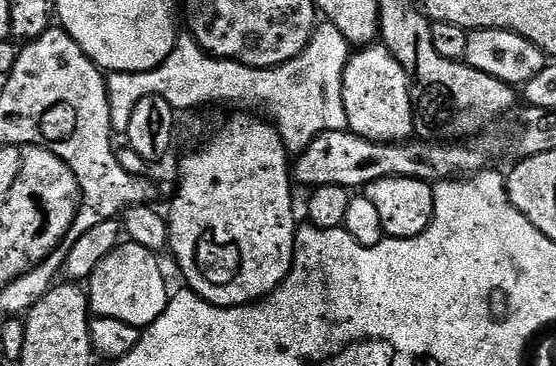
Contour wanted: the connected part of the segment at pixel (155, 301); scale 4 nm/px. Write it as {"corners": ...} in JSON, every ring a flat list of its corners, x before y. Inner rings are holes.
{"corners":[[129,240,121,243,97,265,87,279,86,295,89,309,97,317,120,320,126,324,132,324,138,329,150,326,163,314,170,295,170,288,166,286,166,280,157,258,159,257,155,251,144,248,143,245]]}

